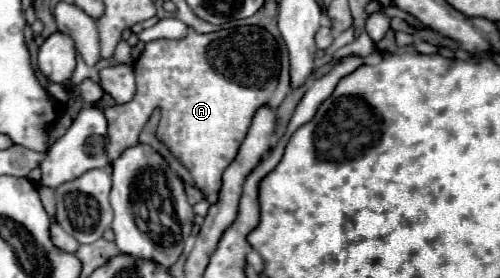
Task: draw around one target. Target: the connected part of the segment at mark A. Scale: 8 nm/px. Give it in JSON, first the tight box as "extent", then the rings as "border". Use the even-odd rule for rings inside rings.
{"extent":[133,26,281,204],"border":[[[241,26],[241,30],[217,30],[205,36],[189,28],[187,36],[181,40],[147,42],[143,54],[137,58],[133,68],[137,88],[147,88],[147,92],[155,92],[155,96],[159,96],[161,122],[157,128],[157,136],[167,144],[173,156],[177,156],[185,164],[195,180],[195,186],[213,204],[221,190],[221,176],[225,168],[235,160],[255,112],[269,102],[277,86],[281,70],[277,40],[271,32],[259,26]]]}

